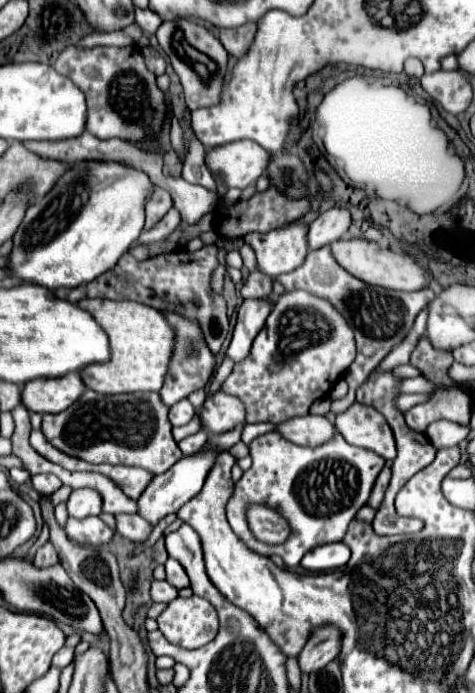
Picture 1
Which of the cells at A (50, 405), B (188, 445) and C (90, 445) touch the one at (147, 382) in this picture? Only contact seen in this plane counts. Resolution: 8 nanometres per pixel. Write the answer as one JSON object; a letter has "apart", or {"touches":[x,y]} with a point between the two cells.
{"A":{"touches":[82,381]},"B":"apart","C":{"touches":[120,393]}}

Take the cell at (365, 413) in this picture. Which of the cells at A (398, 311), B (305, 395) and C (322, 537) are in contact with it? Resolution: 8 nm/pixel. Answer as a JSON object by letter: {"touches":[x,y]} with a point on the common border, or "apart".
{"A":{"touches":[344,410]},"B":"apart","C":{"touches":[360,446]}}

